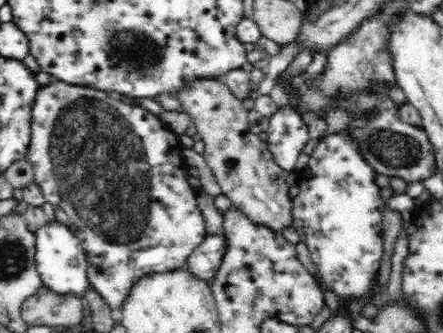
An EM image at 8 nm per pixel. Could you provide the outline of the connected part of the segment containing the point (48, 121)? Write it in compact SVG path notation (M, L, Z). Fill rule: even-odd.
M58 80L51 81L48 85L41 86L36 92L33 104L30 110L30 130L28 149L25 153L25 160L32 165L33 181L40 186L45 201L53 205L56 210L56 221L68 227L68 229L76 235L81 241L82 247L87 255L87 276L89 279L89 287L95 291L104 305L109 309L120 309L124 305L124 301L130 294L132 287L144 278L144 275L152 273L168 273L168 271L176 271L176 269L185 268L189 255L203 242L207 236L205 232L204 218L201 209L198 209L198 193L190 193L190 187L186 189L186 161L184 155L180 151L180 143L178 143L178 134L174 133L168 125L162 123L162 119L154 113L150 113L142 107L124 103L120 99L112 99L108 92L97 90L88 86L70 85ZM174 177L178 179L176 187L180 187L180 191L186 193L156 193L160 191L160 187L166 187L166 179Z

